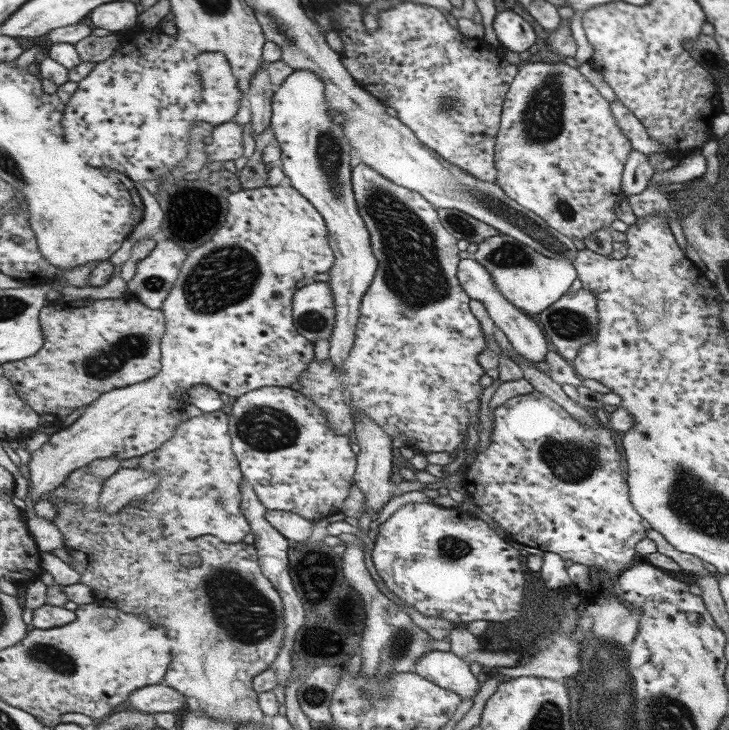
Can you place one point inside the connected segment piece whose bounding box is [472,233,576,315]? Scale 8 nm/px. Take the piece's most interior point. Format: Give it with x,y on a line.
531,281

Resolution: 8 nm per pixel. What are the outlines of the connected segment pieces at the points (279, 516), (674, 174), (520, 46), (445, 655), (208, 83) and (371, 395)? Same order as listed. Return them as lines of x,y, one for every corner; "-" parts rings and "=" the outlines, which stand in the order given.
268,510
267,518
274,527
291,539
292,542
305,542
314,532
313,522
294,512
=
700,150
694,151
680,159
675,167
662,172
655,172
650,185
652,184
678,184
679,182
689,182
704,176
706,172
706,160
=
508,10
496,14
492,28
506,51
527,55
528,48
536,42
532,26
526,20
522,20
518,14
=
432,650
424,653
416,660
414,673
423,675
425,679
431,680
446,690
458,693
462,698
474,697
480,689
476,676
470,671
469,661
456,656
451,650
448,652
=
206,52
197,61
202,70
202,87
206,89
198,100
197,115
216,127
232,121
248,100
247,94
238,86
227,54
=
360,163
353,170
352,188
355,198
358,200
358,207
362,213
364,222
371,235
371,246
374,248
375,257
379,259
379,271
375,274
376,282
372,282
372,290
368,291
368,298
364,299
364,322
360,322
360,342
356,342
356,354
352,354
352,358
348,357
341,366
335,366
330,361
320,361
315,358
312,361
311,368
303,374
303,378
298,382
303,387
300,392
308,395
321,409
325,412
335,433
350,434
355,430
355,420
360,415
369,416
378,426
381,426
392,438
396,440
398,437
405,440
405,445
412,447
419,452
450,452
456,453
456,448
462,444
462,440
466,438
466,430
470,424
475,424
475,428
479,425
478,414
480,410
480,384
478,380
486,374
485,368
482,368
481,356
483,350
486,350
486,342
484,342
484,332
480,322
476,320
476,316
470,312
468,302
470,295
467,294
460,286
458,278
456,278
456,270
458,270
458,262
460,262
460,250
456,248
456,238
438,222
438,214
434,210
434,205
428,202
419,192
404,188
377,170
374,170
366,163

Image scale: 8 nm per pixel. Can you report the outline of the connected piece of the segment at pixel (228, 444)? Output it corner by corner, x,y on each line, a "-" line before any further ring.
219,410
208,412
198,417
192,417
179,426
176,436
167,442
160,450
141,457
141,469
156,471
163,476
156,493
142,499
141,509
148,511
156,518
162,518
169,528
176,530
178,537
200,538
214,535
229,545
237,545
246,540
246,536
253,532
247,516
242,514
242,482
245,481
245,472
235,451
235,442
231,433
231,416

